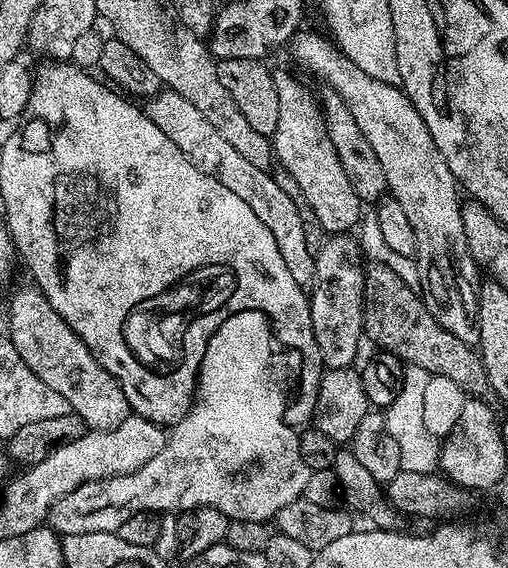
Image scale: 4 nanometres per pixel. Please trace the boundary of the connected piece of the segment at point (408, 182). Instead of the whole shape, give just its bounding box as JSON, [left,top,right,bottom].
[291,30,480,344]

